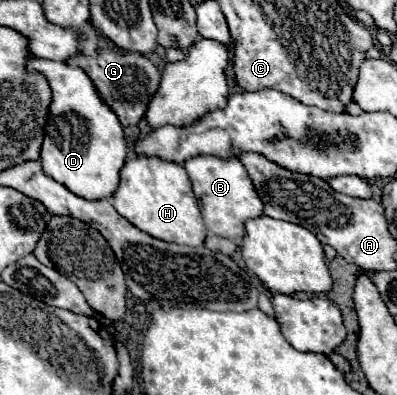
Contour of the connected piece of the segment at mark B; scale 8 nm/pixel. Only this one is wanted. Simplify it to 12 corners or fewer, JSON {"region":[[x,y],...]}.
{"region":[[186,161],[206,227],[240,243],[264,203],[238,161]]}

